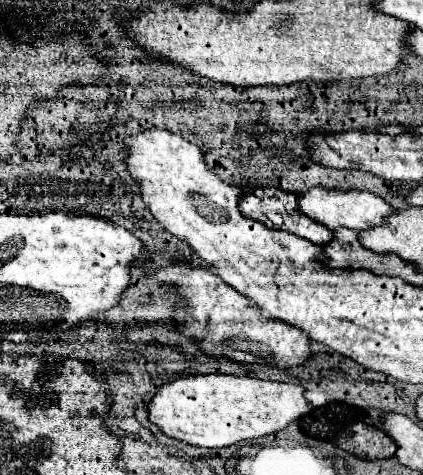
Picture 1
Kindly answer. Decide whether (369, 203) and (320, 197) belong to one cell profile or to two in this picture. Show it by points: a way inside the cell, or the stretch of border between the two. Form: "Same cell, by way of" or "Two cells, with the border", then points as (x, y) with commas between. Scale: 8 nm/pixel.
Same cell, by way of (345, 200)

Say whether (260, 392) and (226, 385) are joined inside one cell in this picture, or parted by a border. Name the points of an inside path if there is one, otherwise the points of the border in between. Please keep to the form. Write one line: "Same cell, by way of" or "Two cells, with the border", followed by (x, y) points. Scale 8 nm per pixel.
Same cell, by way of (243, 390)

